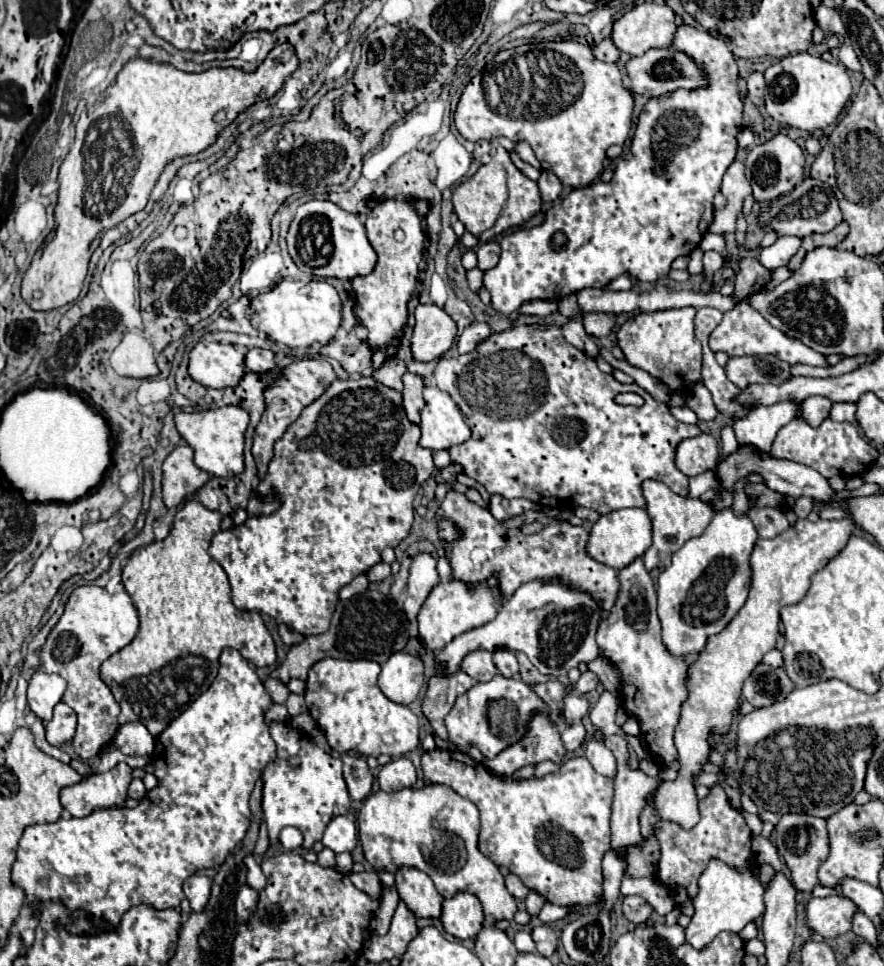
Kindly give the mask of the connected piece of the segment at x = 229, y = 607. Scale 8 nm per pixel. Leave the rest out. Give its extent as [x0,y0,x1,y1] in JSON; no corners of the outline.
[100,501,276,737]

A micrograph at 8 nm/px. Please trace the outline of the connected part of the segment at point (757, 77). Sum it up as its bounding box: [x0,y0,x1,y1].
[746,73,766,107]

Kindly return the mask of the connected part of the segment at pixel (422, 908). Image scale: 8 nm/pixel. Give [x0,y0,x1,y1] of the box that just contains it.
[396,867,442,919]

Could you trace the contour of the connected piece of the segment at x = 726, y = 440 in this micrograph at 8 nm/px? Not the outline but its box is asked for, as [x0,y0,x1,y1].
[722,427,738,457]

